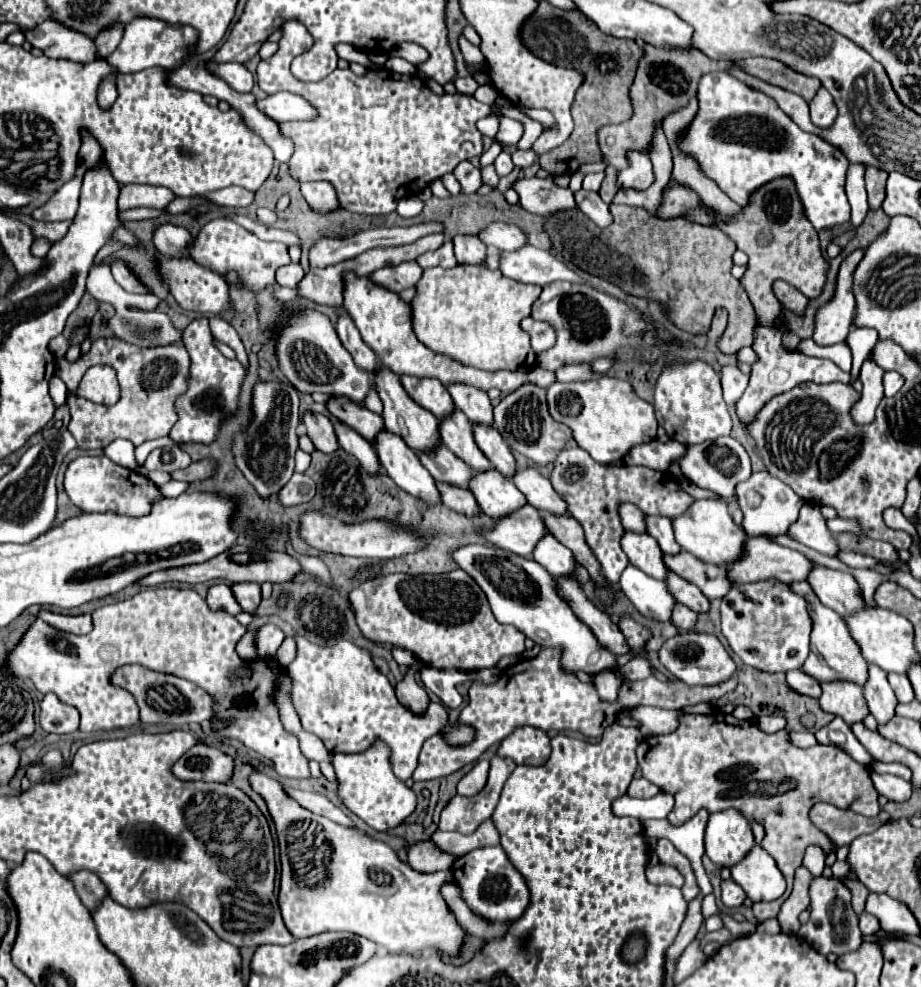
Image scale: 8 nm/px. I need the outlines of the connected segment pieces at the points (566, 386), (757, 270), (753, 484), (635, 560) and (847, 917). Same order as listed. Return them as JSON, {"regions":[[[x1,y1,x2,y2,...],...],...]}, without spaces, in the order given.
{"regions":[[[598,377,578,383,552,383,548,387,548,411,554,421,572,429,578,447,590,453,598,463,612,463,642,443,656,439,654,407,640,399,628,381,614,377]],[[788,177,776,179,758,189,752,195,750,205,744,207,744,213,738,217,718,221,716,215,708,215,716,221,716,227,722,229,736,243,736,247,750,257,740,283,746,289,754,305,756,317,763,326,773,325,774,319,781,312,781,304,772,300,774,281,788,281,790,285,798,287,806,297,818,297,822,293,828,263,822,257,818,233,814,231,810,221,802,217,802,203,798,201,794,183]],[[752,473,752,477,736,487,738,503,744,513,742,529,748,537,776,537,786,535,790,523,798,519,800,507,804,505,802,497,798,497,786,483,778,481,778,477,770,477,770,473]],[[624,531,622,535,622,551,626,553,628,561,642,569,646,575,654,579,664,579,666,577,666,565,662,561,662,549,658,549,658,543,646,535,646,533,630,533]],[[816,877,810,885,810,919,806,925,800,927,798,937,802,937,804,941,810,941,810,945,814,945,814,949,818,949,818,953,828,955,842,955,842,953,852,953,854,949,858,949,858,945,864,943,864,935,858,927,858,915,854,913,852,905,850,905,850,891,840,883,840,879,832,877]]]}

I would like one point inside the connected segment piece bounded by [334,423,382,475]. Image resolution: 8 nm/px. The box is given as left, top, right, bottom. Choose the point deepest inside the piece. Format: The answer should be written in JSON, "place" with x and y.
{"place":[348,439]}

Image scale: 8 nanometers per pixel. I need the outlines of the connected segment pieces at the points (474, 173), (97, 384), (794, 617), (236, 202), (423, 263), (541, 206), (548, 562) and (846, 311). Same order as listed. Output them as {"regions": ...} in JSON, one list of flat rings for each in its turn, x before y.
{"regions":[[[462,161,462,163,458,163,458,167,454,169,454,177,460,181,460,185,462,185,462,193,464,193,464,195,476,193,476,189,482,185,480,169,474,167,470,161]],[[96,365,96,367,88,369,86,377,80,381,74,395,86,397,94,403,114,405,118,401,118,395,120,395,114,369,110,369,106,365]],[[776,579,732,587,720,605,722,635,730,649,750,667,768,673,800,669,810,651,812,619,806,601]],[[230,186,199,197,219,206,236,209,249,206,254,201,255,193,242,187]],[[448,239,440,249,436,251,428,251,424,255,420,255,418,259,418,265,422,269,430,269,430,267,442,267,442,269,450,269,454,267,458,261,454,257,454,249,452,249,452,241]],[[552,177,546,179,518,179,514,183,516,193,520,195,520,201,526,201,526,211,536,215,550,215,560,209,574,209,574,195,568,187,558,187,552,183]],[[544,535,534,549,534,561,538,561,540,565,544,565,544,569,548,573,552,573,552,577,562,577,562,575,574,575,574,555,570,553,570,549,566,549,560,541,556,541,552,535]],[[856,249,840,263,834,297,816,311,814,317,814,341,820,346,844,342,848,336,851,319,855,314,855,299,852,293,852,273,864,251]]]}

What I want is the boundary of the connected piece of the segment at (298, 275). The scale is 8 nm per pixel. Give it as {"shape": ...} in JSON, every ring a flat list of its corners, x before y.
{"shape":[[290,263,286,267,280,267,276,273,278,285,282,285,282,287,296,287,302,277,304,277,304,271,298,263]]}

